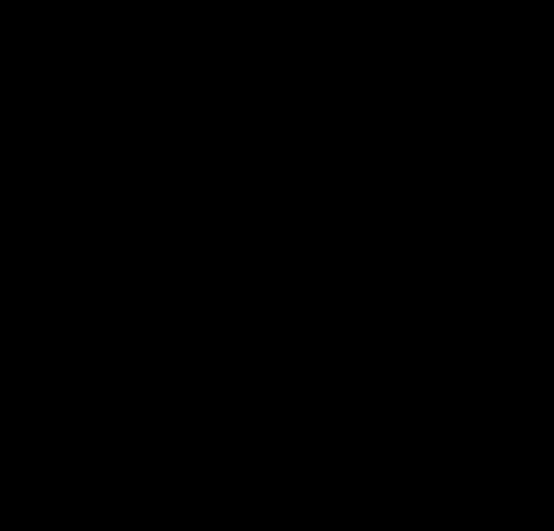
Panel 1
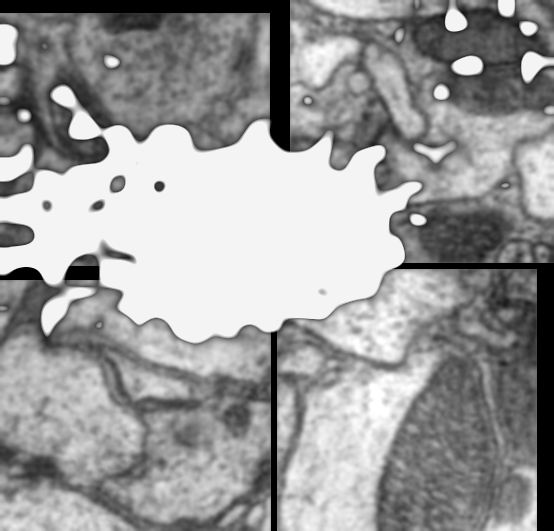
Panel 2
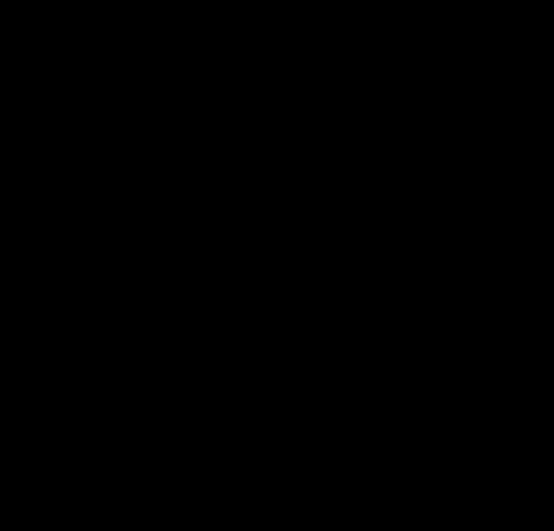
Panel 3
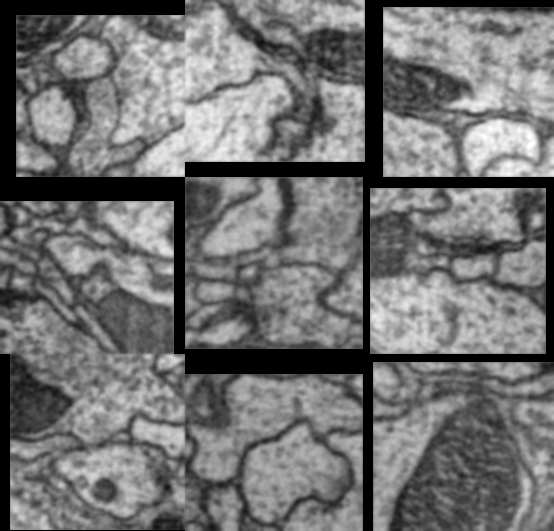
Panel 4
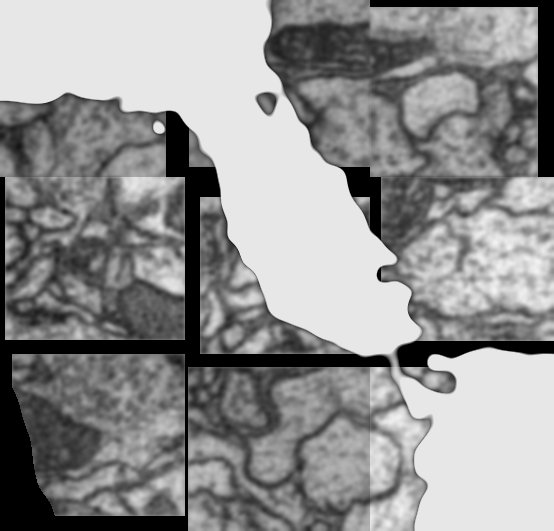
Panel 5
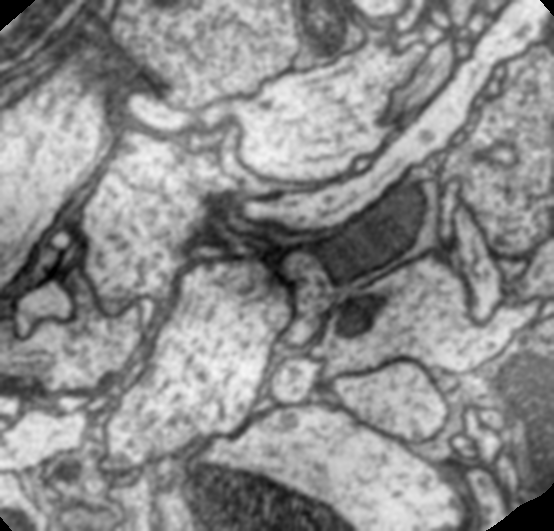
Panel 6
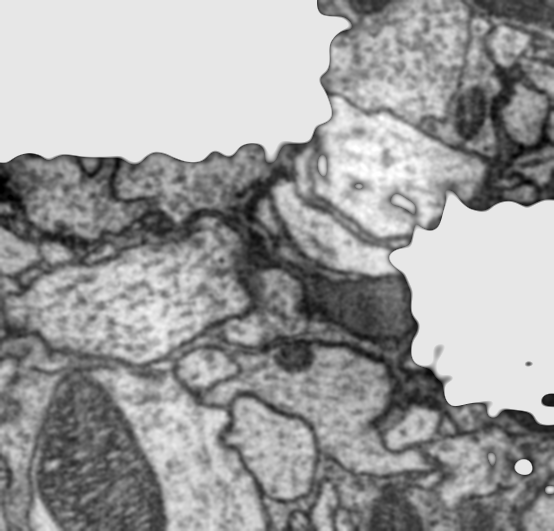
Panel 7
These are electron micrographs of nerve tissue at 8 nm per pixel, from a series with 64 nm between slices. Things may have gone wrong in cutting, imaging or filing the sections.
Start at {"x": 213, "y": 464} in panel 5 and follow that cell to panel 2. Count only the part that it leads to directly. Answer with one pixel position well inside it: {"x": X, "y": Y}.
{"x": 389, "y": 78}

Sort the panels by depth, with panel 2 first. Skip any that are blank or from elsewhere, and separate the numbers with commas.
2, 6, 7, 4, 5

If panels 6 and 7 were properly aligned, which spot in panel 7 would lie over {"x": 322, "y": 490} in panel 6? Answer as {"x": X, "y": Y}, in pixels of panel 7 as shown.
{"x": 164, "y": 466}

